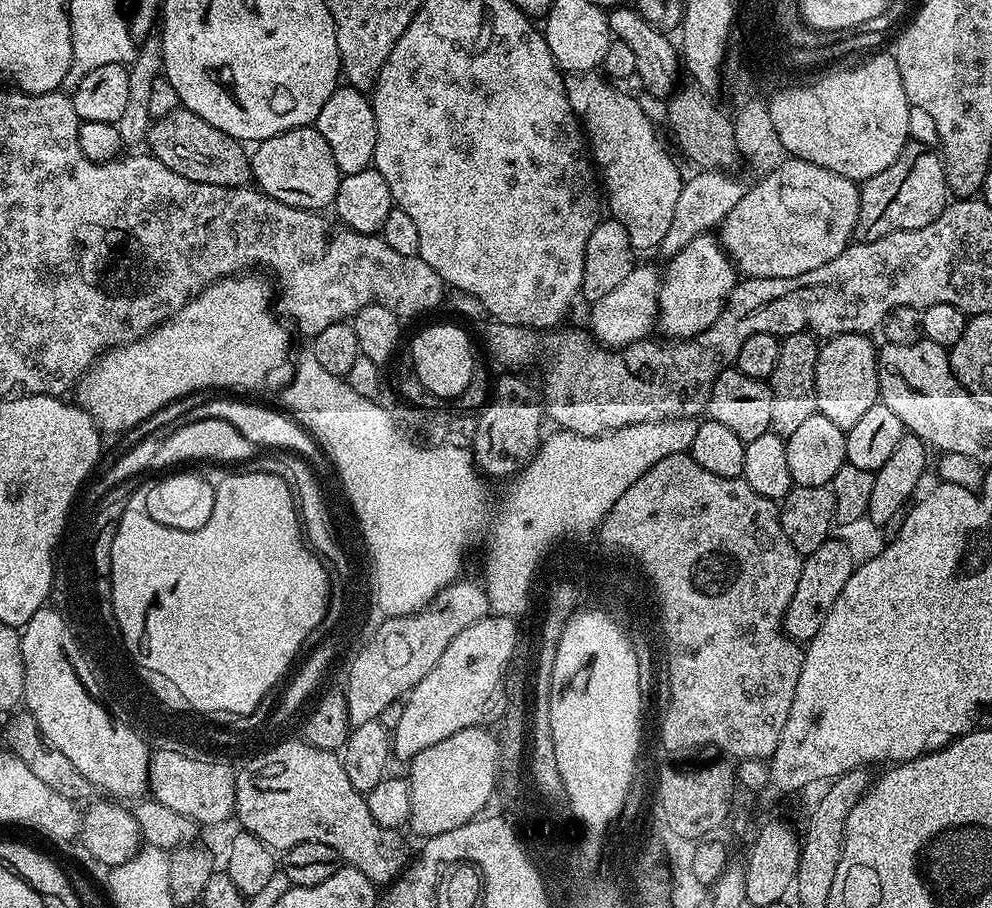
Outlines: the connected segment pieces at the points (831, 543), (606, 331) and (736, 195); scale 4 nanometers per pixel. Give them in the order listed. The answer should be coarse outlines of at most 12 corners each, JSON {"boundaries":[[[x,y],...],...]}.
{"boundaries":[[[829,538],[803,557],[784,632],[807,642],[822,630],[854,561]],[[641,263],[595,301],[590,332],[619,350],[658,324],[659,271]],[[728,170],[688,176],[662,245],[719,229],[746,191]]]}

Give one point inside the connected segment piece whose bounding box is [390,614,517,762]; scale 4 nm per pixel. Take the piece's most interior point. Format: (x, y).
(465, 690)

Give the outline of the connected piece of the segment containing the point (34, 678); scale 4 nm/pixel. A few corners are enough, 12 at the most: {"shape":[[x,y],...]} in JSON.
{"shape":[[60,614],[22,626],[23,707],[93,789],[148,792],[140,738],[114,734],[60,656]]}

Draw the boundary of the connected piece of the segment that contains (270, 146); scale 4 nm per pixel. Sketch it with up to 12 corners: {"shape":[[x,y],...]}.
{"shape":[[314,126],[251,149],[255,187],[324,210],[341,173]]}

